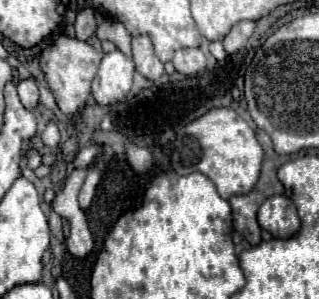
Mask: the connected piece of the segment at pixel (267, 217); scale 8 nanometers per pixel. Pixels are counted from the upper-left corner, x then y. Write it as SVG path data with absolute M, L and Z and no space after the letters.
M286 195L266 199L258 209L260 227L272 231L274 237L288 237L300 229L300 219L294 203Z

